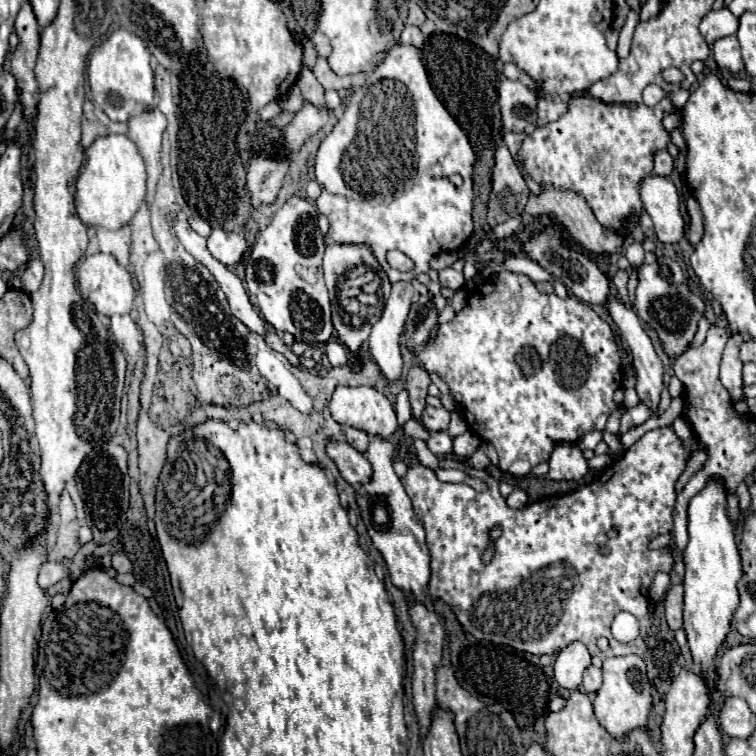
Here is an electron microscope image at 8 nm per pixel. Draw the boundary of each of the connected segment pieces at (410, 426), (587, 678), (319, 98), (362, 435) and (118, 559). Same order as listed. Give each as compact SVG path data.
M408 420L408 422L404 424L404 434L410 436L410 438L422 438L422 440L428 438L426 428L422 428L422 424L418 424L416 420Z
M590 666L590 668L584 672L584 682L582 682L584 692L596 694L596 692L600 690L600 684L602 684L602 670L596 668L596 666Z
M302 68L302 72L300 72L296 84L300 86L304 100L308 100L308 102L312 102L312 104L316 104L316 106L324 106L323 87L318 80L314 78L314 74L312 74L308 68Z
M346 426L346 428L344 428L344 434L346 434L346 442L348 442L352 448L356 448L358 452L366 452L366 448L368 448L368 444L370 444L370 438L368 438L366 432L362 432L362 430L358 430L358 428L352 428L352 426Z
M114 554L112 556L112 568L118 570L120 574L128 574L128 572L132 572L132 562L126 554Z

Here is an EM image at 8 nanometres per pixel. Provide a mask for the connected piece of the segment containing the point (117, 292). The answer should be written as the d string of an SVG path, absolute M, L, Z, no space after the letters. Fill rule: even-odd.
M92 254L86 256L78 270L78 286L80 294L88 298L96 310L104 316L114 316L114 314L128 314L134 306L134 286L130 272L118 264L118 260L112 254Z

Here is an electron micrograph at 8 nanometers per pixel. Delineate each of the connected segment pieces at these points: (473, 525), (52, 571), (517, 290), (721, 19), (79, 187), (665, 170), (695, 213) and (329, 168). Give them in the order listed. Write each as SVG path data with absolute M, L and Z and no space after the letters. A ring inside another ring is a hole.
M670 426L666 428L656 428L652 432L646 432L636 444L632 444L624 456L620 456L612 466L608 466L598 480L570 492L570 494L564 494L564 496L554 496L554 498L546 498L546 500L538 500L538 502L530 502L526 504L524 508L520 510L512 510L508 508L506 500L500 496L498 492L498 482L484 470L476 470L476 468L470 468L468 464L464 464L462 460L452 460L452 458L444 458L440 460L440 468L458 468L462 472L466 472L468 476L472 478L478 478L482 482L486 482L486 490L478 492L474 490L472 486L466 486L466 484L444 484L436 478L436 472L432 468L426 468L426 466L412 466L408 468L406 472L406 478L404 478L404 488L412 500L412 506L414 506L414 512L418 516L418 520L422 522L424 530L426 530L426 544L430 548L430 568L432 568L432 578L430 578L430 584L428 584L428 594L432 598L442 598L446 604L450 604L450 608L454 610L458 622L462 624L462 628L466 632L470 632L474 638L478 640L488 640L488 642L494 642L494 644L504 644L504 646L510 646L510 648L516 648L520 652L528 652L528 654L536 654L536 656L542 656L542 654L558 654L562 648L566 648L568 644L580 640L582 644L586 644L586 648L590 650L592 656L600 656L602 660L606 658L612 658L612 656L628 656L628 654L638 654L642 656L646 652L646 636L648 636L648 630L650 630L650 620L648 620L648 592L650 592L650 586L652 586L652 580L654 580L654 574L658 570L670 574L672 566L674 566L674 558L672 558L672 548L660 548L660 550L650 550L648 544L652 538L656 538L658 534L666 534L666 532L672 532L672 508L674 508L674 500L676 500L676 480L680 478L680 474L684 472L684 466L686 466L686 460L688 460L688 450L680 444L678 436L674 434L674 430ZM494 526L500 526L500 536L494 540L494 558L486 564L482 560L482 554L488 550L490 546L490 530ZM620 610L626 610L626 612L632 612L638 622L640 622L640 636L630 642L630 644L620 644L612 638L610 634L610 624L614 620L614 616L620 612ZM600 636L606 636L610 640L610 650L608 652L600 652L598 646L596 646L596 640Z
M60 560L60 562L44 562L42 570L40 570L40 576L38 576L38 584L46 590L50 588L52 584L60 582L62 578L68 576L68 570L70 570L70 562L72 560Z
M500 272L496 278L480 284L468 298L468 304L462 312L456 314L456 318L448 324L442 324L436 332L436 338L432 342L426 344L426 348L420 354L420 364L426 370L436 372L450 388L452 396L460 402L464 420L470 428L472 434L476 434L480 440L490 442L498 456L498 468L502 472L508 472L516 478L524 478L532 472L534 466L538 466L540 462L548 462L548 456L552 454L552 448L556 448L556 444L560 442L568 442L574 444L578 442L584 434L594 432L594 430L604 430L608 418L612 416L612 412L616 412L620 406L614 402L614 392L620 388L620 380L622 380L622 358L620 358L620 350L614 338L614 332L610 328L610 324L600 318L590 306L582 304L580 300L568 296L568 298L558 298L556 294L546 294L546 292L538 292L536 286L532 284L532 280L528 276L522 274L512 274L512 272Z
M728 8L710 10L700 22L700 32L708 44L712 44L718 38L734 36L736 28L738 28L738 18Z
M110 134L96 138L85 150L84 164L76 180L74 204L84 224L118 230L132 220L146 196L146 162L132 138Z
M666 150L656 152L656 156L654 156L654 174L666 178L666 176L672 174L672 170L674 170L674 160L672 160L672 156L670 156Z
M688 196L686 198L686 208L688 208L688 214L690 214L690 230L688 230L688 242L692 246L696 246L702 236L704 236L704 216L700 212L700 206L696 204L696 198L694 196Z
M394 46L386 54L386 58L378 64L378 68L368 74L364 86L354 90L354 94L350 96L350 102L348 102L342 118L336 122L332 132L322 140L322 144L318 148L318 154L316 154L316 180L322 186L322 194L316 200L316 208L330 222L328 236L332 238L332 242L336 242L336 244L364 244L364 246L368 246L372 250L372 254L376 256L376 260L380 262L380 266L384 268L384 272L388 274L392 284L396 280L408 280L410 282L410 280L414 280L420 274L426 274L430 270L428 262L430 262L432 256L436 256L440 252L446 252L446 250L458 250L468 240L468 236L472 234L472 206L474 206L472 166L474 166L474 160L476 160L476 156L474 156L474 150L472 150L472 146L468 142L468 136L462 132L462 128L456 124L456 120L444 108L444 104L436 98L436 94L434 94L434 90L430 86L426 68L424 68L424 64L420 60L420 50L416 50L414 46ZM454 174L458 174L462 178L460 186L456 186L452 182ZM388 250L402 250L416 264L416 268L412 272L398 272L398 270L390 268L388 262L386 262L386 252Z

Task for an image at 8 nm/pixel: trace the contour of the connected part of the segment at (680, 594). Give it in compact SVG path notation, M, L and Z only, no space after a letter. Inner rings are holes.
M672 586L666 594L666 620L670 630L680 630L682 628L682 606L684 606L684 590L682 586Z

